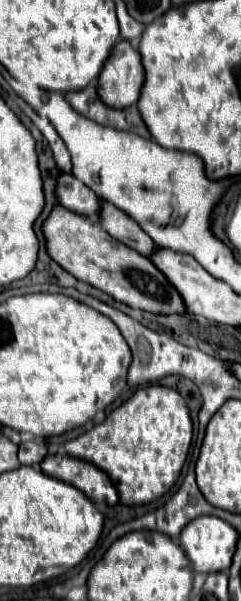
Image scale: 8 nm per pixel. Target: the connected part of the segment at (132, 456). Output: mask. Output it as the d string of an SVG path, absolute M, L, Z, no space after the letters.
M140 387L100 425L68 441L66 453L100 467L114 481L124 505L146 505L170 491L192 443L192 419L184 397L170 387Z

